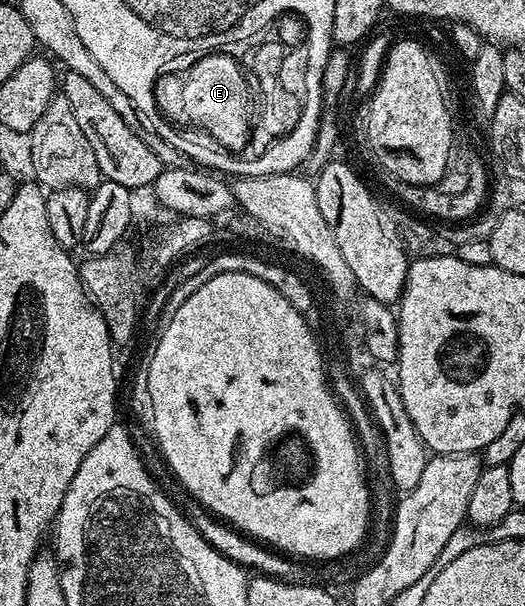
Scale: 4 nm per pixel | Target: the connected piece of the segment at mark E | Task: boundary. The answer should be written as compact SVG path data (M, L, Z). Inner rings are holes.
M208 52L197 57L188 70L188 79L180 90L180 106L193 122L215 145L233 152L243 151L248 142L248 82L240 66L228 52Z

